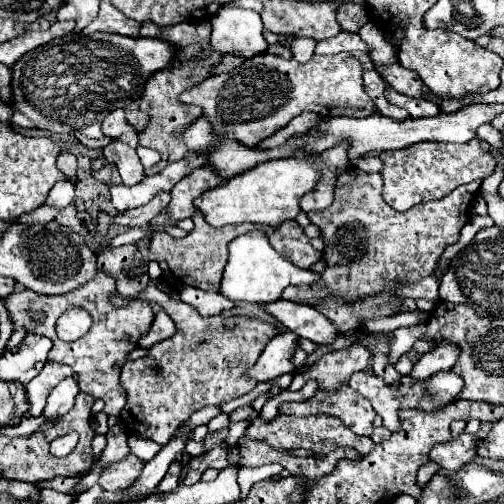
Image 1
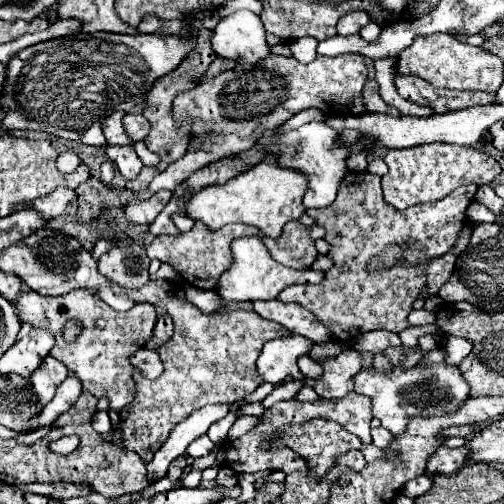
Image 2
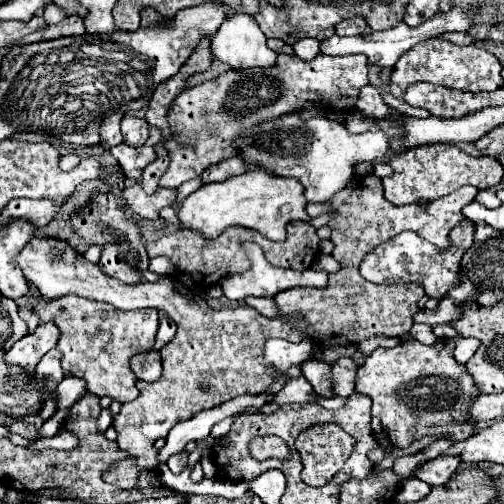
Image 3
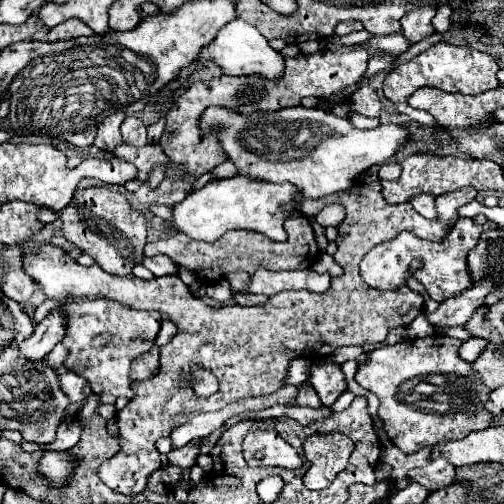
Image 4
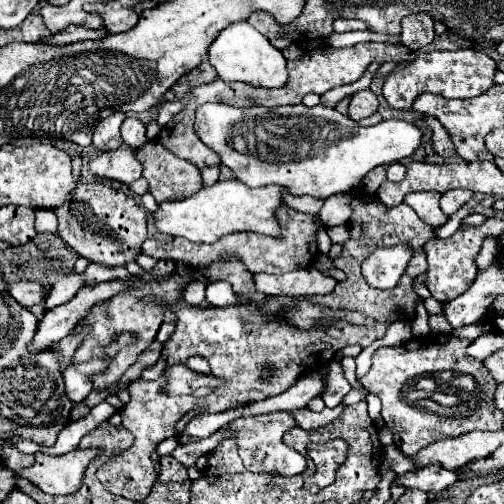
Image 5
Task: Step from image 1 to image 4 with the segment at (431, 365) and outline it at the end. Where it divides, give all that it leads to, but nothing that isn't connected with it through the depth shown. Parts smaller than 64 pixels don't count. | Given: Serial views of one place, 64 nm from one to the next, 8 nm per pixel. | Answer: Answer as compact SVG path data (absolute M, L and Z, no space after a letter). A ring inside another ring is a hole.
M470 338L470 340L462 342L462 346L460 346L460 358L464 362L474 362L480 356L480 350L484 350L484 346L486 346L486 340L482 340L482 338Z

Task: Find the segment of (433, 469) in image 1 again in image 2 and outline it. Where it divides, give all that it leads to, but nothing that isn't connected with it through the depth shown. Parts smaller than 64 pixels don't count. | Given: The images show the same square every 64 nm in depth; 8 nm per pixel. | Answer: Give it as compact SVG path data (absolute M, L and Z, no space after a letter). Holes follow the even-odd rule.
M424 472L418 478L410 480L410 484L406 484L404 494L410 496L410 498L418 498L420 494L426 494L426 490L430 490L430 486L432 486L432 478Z

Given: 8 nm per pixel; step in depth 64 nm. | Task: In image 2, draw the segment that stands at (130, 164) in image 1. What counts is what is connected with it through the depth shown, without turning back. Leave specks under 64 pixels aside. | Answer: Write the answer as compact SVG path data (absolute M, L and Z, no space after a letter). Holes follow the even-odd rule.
M106 146L106 156L118 166L126 180L134 180L142 170L143 164L132 146Z

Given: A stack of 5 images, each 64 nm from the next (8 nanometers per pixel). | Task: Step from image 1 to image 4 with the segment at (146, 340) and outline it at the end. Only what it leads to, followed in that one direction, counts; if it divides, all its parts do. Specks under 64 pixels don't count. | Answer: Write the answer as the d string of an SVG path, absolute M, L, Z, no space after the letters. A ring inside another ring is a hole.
M162 320L160 332L158 332L158 336L156 336L156 346L164 346L164 344L168 344L168 340L172 340L174 334L176 334L174 324L172 324L170 320Z

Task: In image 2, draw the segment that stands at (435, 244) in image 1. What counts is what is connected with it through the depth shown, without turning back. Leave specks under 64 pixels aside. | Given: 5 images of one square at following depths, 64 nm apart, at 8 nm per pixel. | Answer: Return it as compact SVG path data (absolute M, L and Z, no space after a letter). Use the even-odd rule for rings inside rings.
M348 172L330 206L306 210L306 214L326 230L324 240L330 244L328 256L334 262L318 286L306 288L306 296L310 298L306 304L314 310L310 312L330 328L334 342L348 342L356 334L378 328L390 332L408 328L406 316L420 288L426 284L428 262L446 254L456 244L466 222L466 208L474 200L476 190L476 184L466 184L438 202L416 204L400 212L384 202L380 176L370 172ZM332 218L338 220L336 226ZM390 246L402 248L402 262L394 268L368 270L366 266L370 260L378 260ZM288 286L278 298L282 302L298 302L304 306L304 286Z

